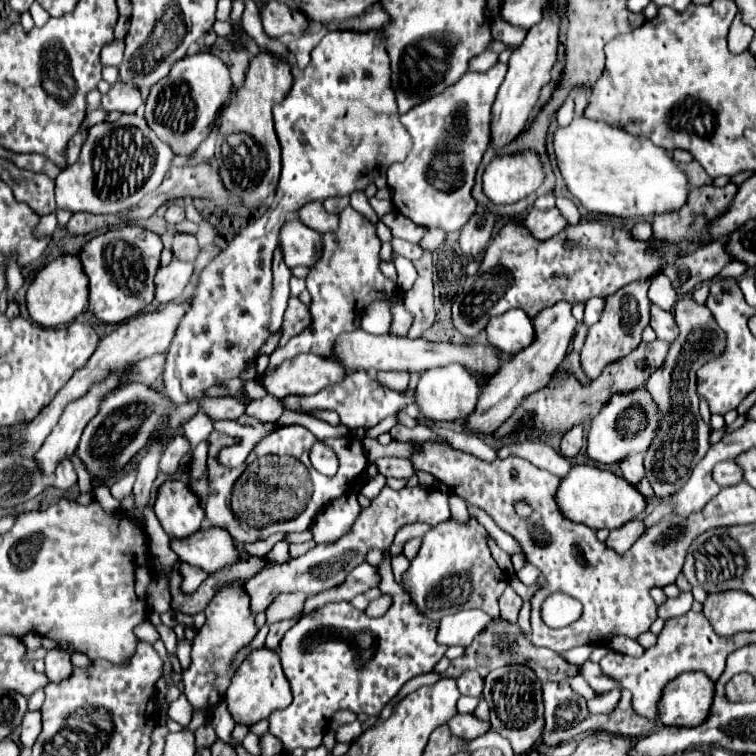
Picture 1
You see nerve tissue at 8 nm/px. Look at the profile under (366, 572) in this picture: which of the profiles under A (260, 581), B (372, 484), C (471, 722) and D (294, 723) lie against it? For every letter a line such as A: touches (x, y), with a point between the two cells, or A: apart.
A: touches (339, 583)
B: apart
C: apart
D: touches (325, 604)

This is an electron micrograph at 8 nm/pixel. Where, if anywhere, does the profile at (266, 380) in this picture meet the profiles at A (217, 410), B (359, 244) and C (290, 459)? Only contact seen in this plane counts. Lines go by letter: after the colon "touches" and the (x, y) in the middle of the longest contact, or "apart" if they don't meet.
A: apart
B: touches (297, 355)
C: apart

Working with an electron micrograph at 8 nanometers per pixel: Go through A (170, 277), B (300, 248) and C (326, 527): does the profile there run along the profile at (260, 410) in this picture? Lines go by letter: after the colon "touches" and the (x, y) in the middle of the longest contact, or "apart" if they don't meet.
A: apart
B: apart
C: apart

